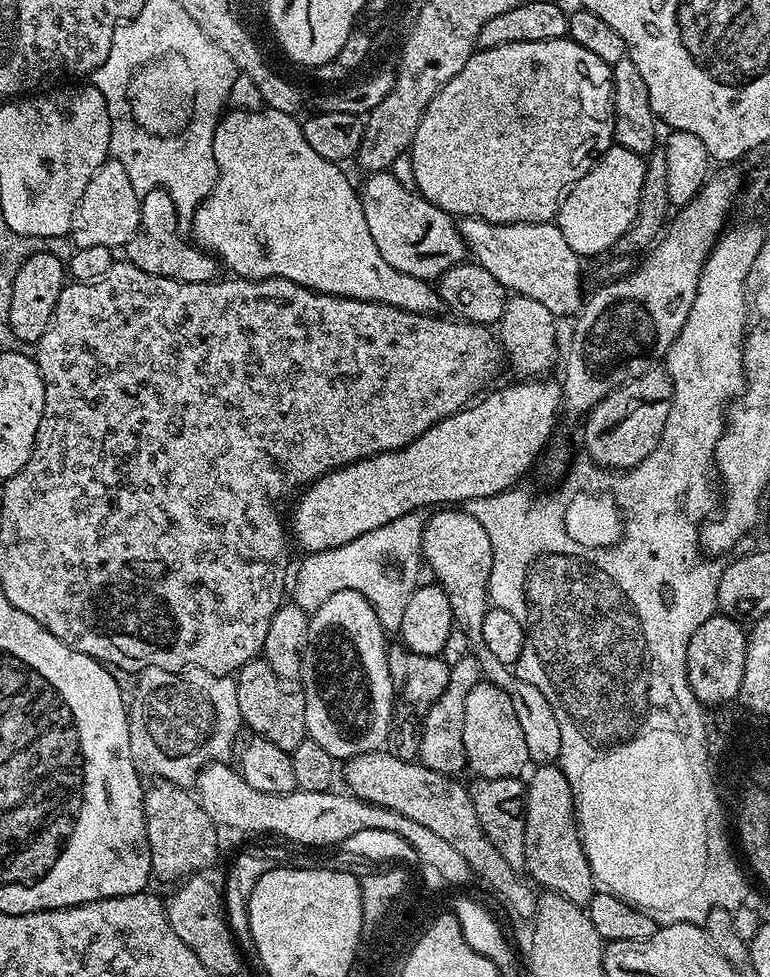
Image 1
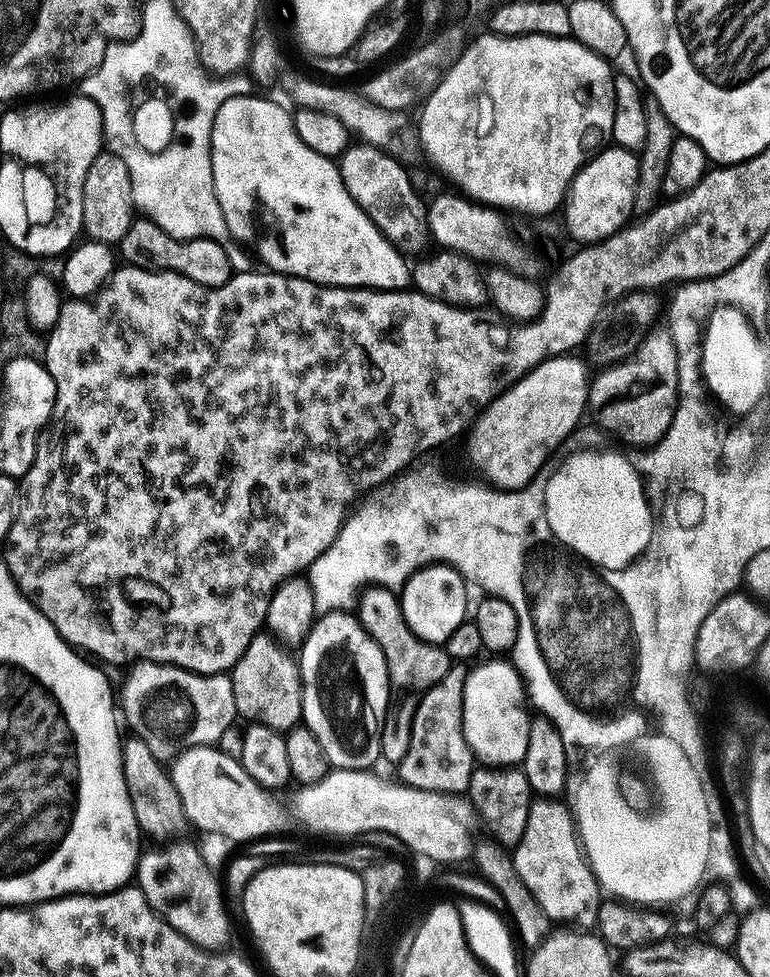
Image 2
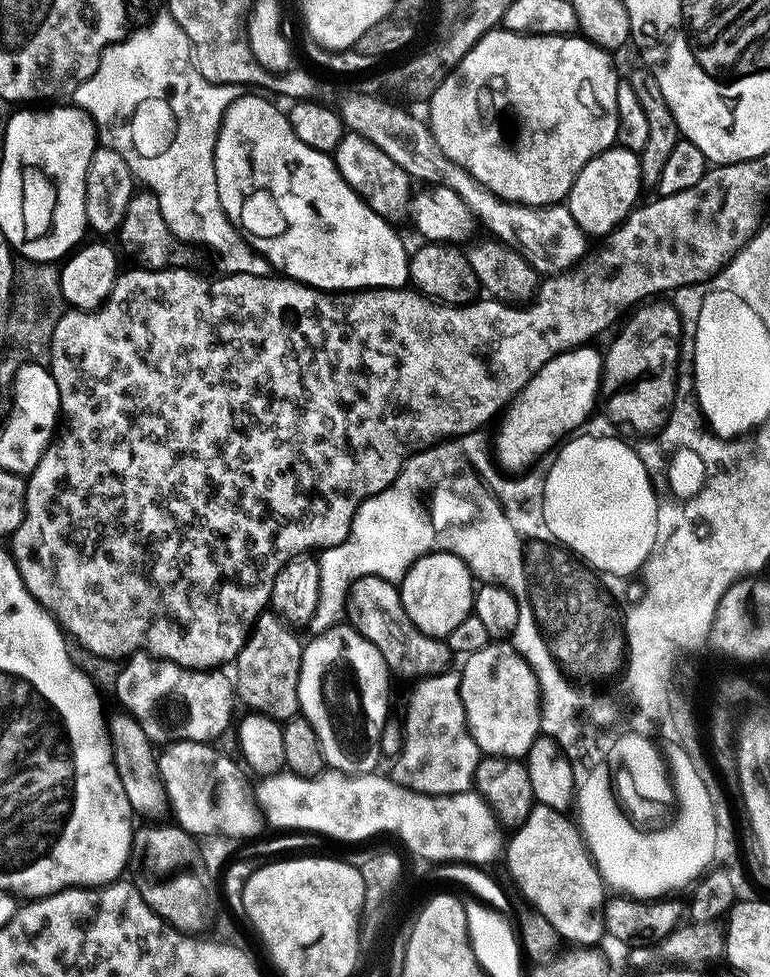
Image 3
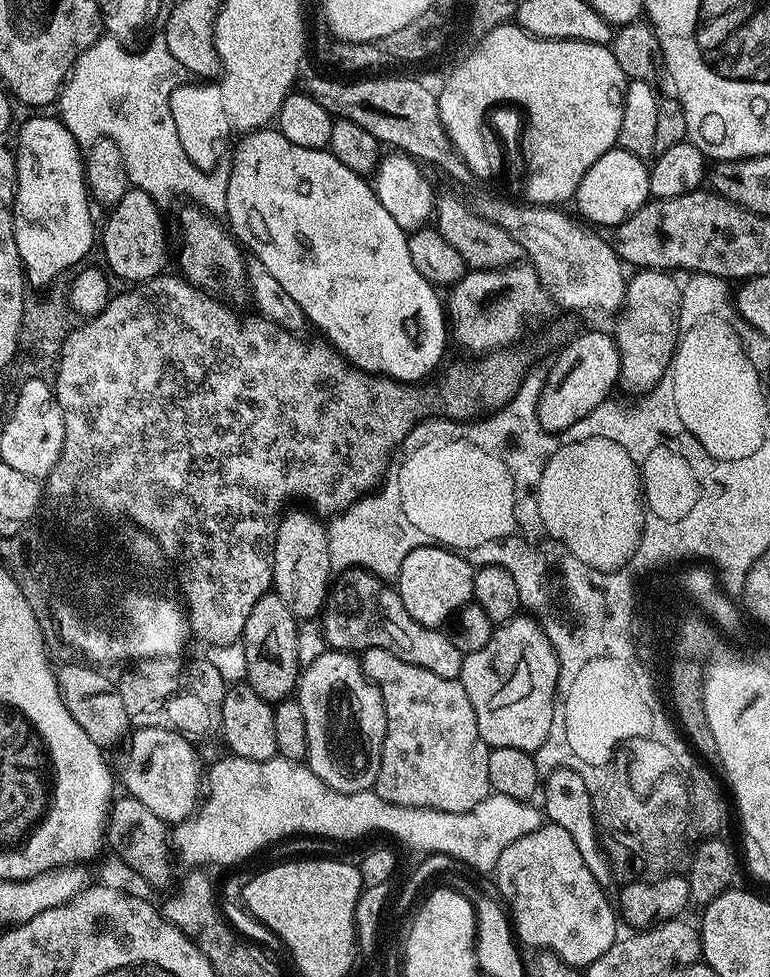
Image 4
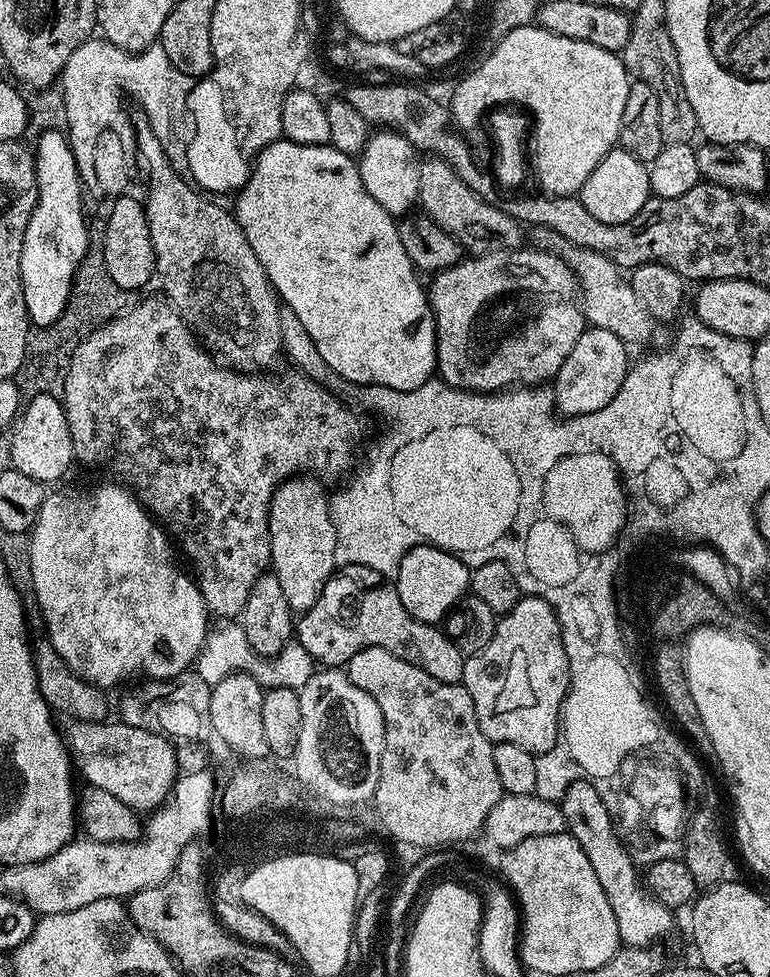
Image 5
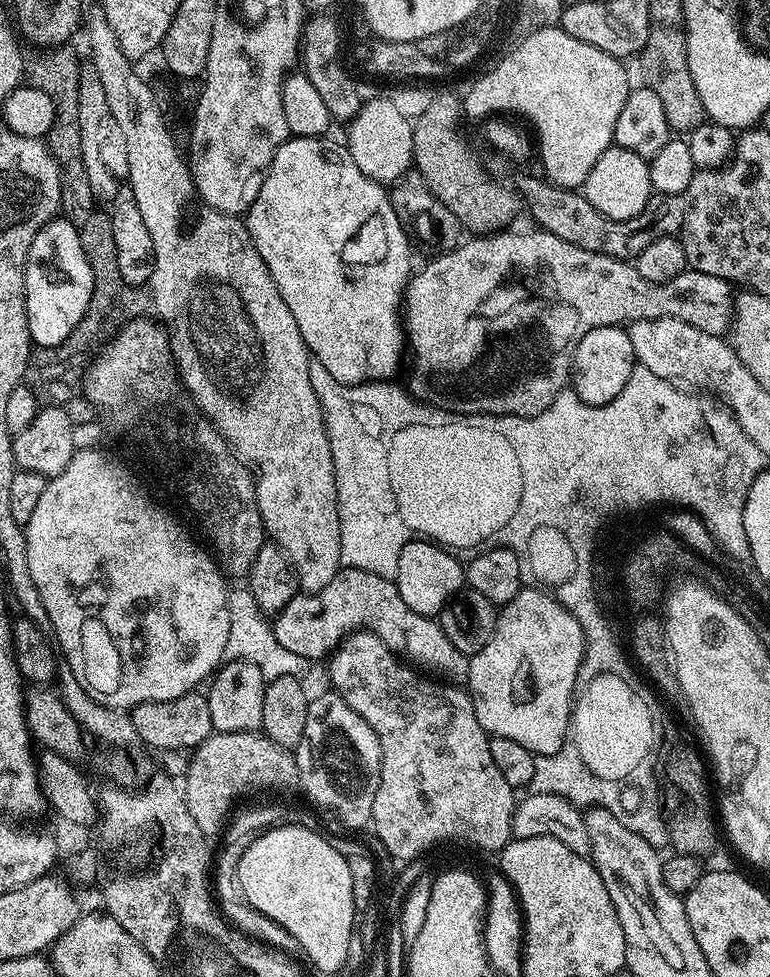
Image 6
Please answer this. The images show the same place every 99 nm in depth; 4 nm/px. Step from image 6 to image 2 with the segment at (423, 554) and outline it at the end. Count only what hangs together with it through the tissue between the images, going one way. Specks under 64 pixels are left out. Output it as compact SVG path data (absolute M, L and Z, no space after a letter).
M430 564L426 568L418 569L398 592L406 626L410 626L410 630L418 634L418 638L443 646L446 638L450 638L450 633L458 630L458 626L462 626L462 622L469 615L467 587L469 585L464 577L451 564Z

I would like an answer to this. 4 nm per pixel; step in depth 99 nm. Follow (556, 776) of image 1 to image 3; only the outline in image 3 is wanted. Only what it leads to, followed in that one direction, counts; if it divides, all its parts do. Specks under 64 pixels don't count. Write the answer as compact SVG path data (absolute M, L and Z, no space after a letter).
M533 803L530 814L526 818L526 822L522 822L520 827L511 833L510 839L506 844L506 856L508 852L508 872L512 875L512 880L516 883L516 888L529 900L531 907L535 912L540 914L542 918L546 918L546 922L550 922L550 926L554 926L554 930L559 934L561 941L567 942L572 946L596 946L599 945L600 939L605 939L604 931L604 901L606 899L606 885L604 879L600 877L600 871L596 868L596 862L592 859L592 854L588 850L587 844L584 843L583 835L575 823L568 821L569 817L565 813L558 812L546 806L545 804Z

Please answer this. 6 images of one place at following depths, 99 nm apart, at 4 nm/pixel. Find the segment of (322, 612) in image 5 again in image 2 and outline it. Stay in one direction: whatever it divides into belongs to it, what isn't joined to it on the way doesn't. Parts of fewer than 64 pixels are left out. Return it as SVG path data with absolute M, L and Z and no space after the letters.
M369 586L358 596L358 619L360 624L378 642L382 654L386 658L386 670L388 671L388 683L393 689L401 688L404 692L416 692L423 694L431 690L450 671L454 661L446 654L443 646L431 644L406 626L406 618L400 609L400 601L397 595L388 588Z

